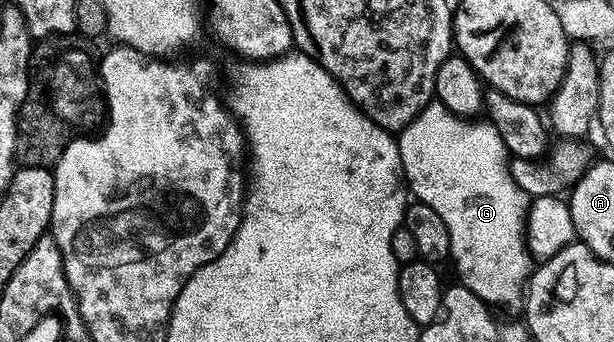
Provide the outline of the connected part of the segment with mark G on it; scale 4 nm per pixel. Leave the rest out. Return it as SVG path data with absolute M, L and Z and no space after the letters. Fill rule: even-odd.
M432 100L400 131L396 141L409 193L417 201L428 204L444 220L444 228L448 228L450 258L462 277L461 285L491 307L521 307L532 273L532 255L526 242L526 219L532 198L510 175L508 151L504 140L500 140L500 132L489 121L467 120L452 113L444 103Z

